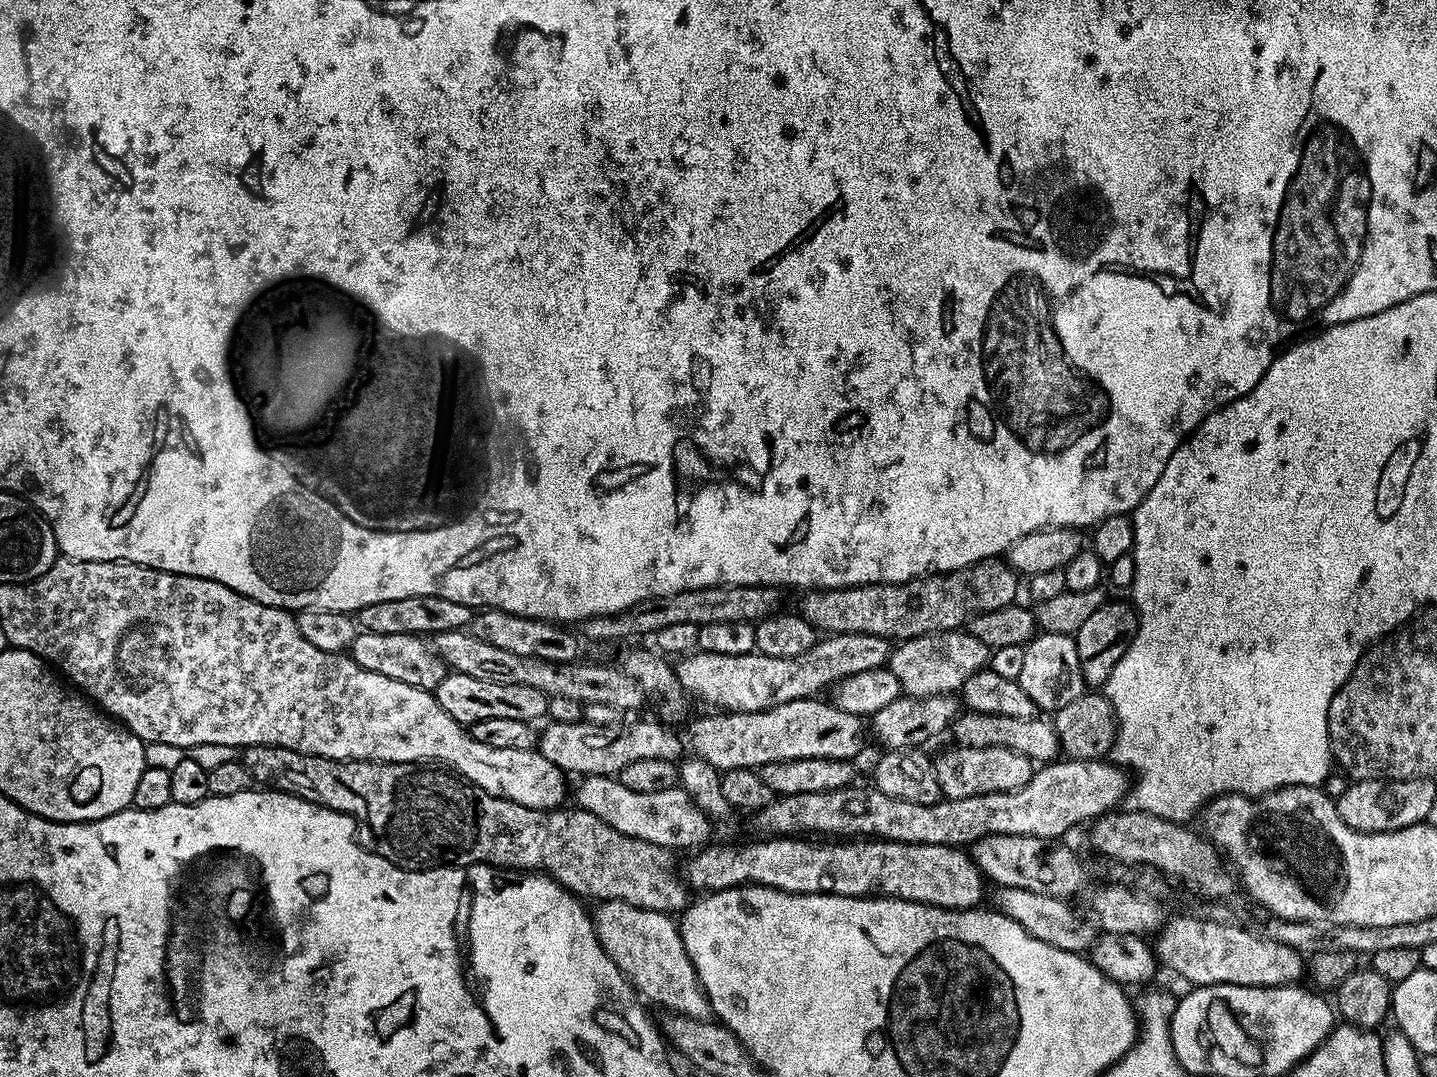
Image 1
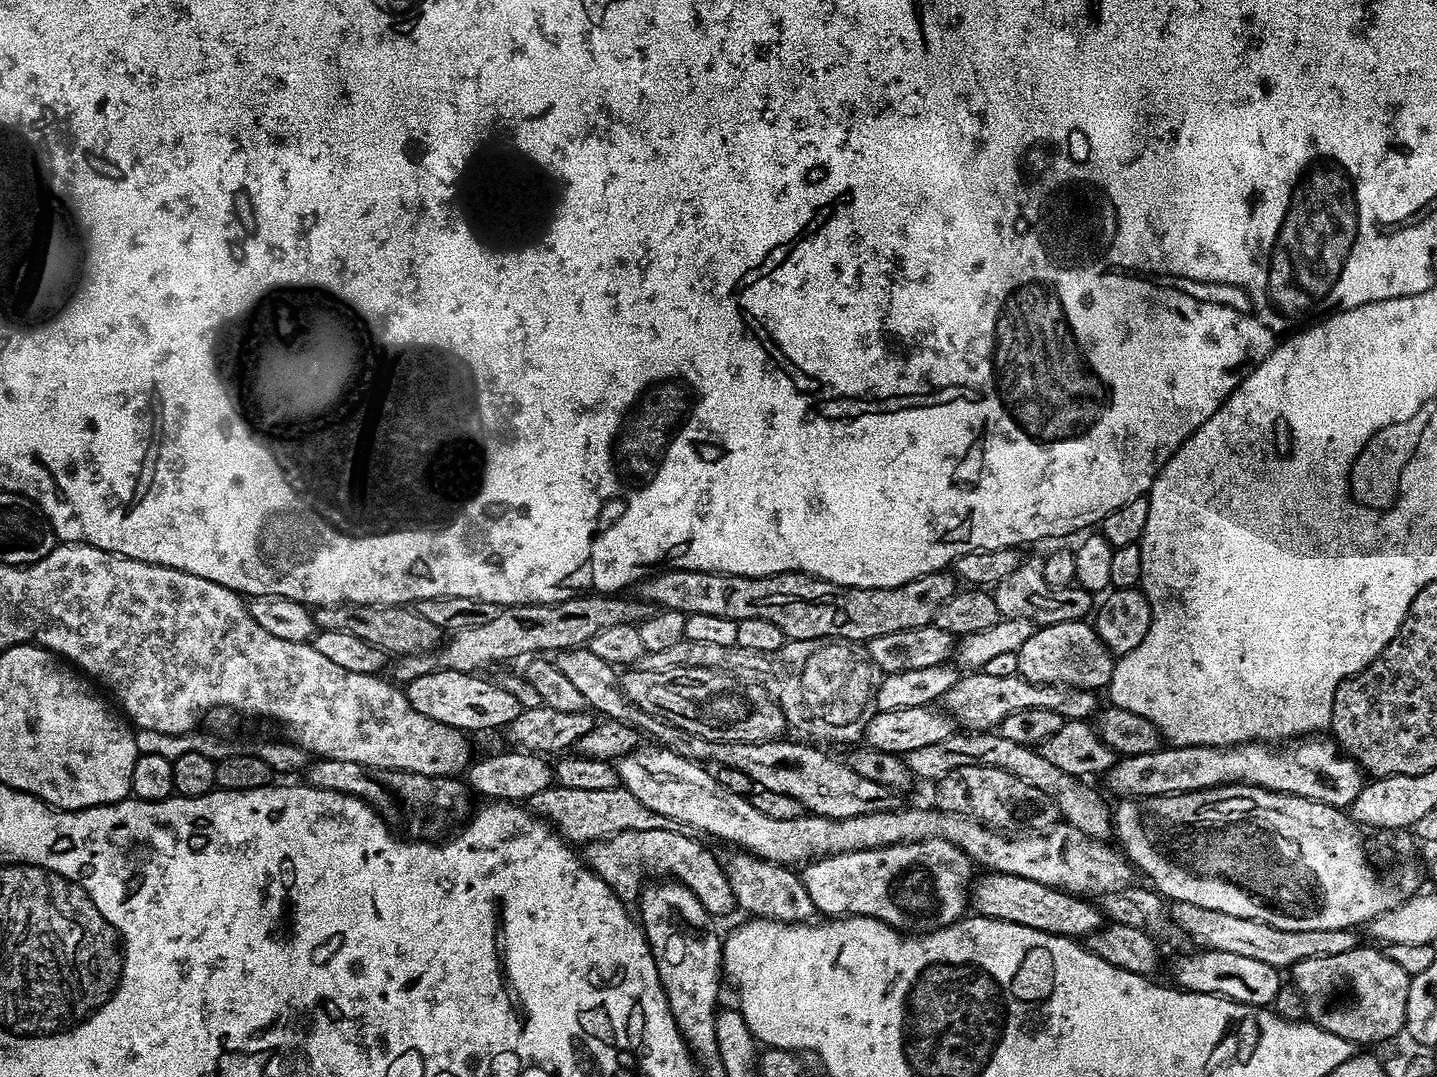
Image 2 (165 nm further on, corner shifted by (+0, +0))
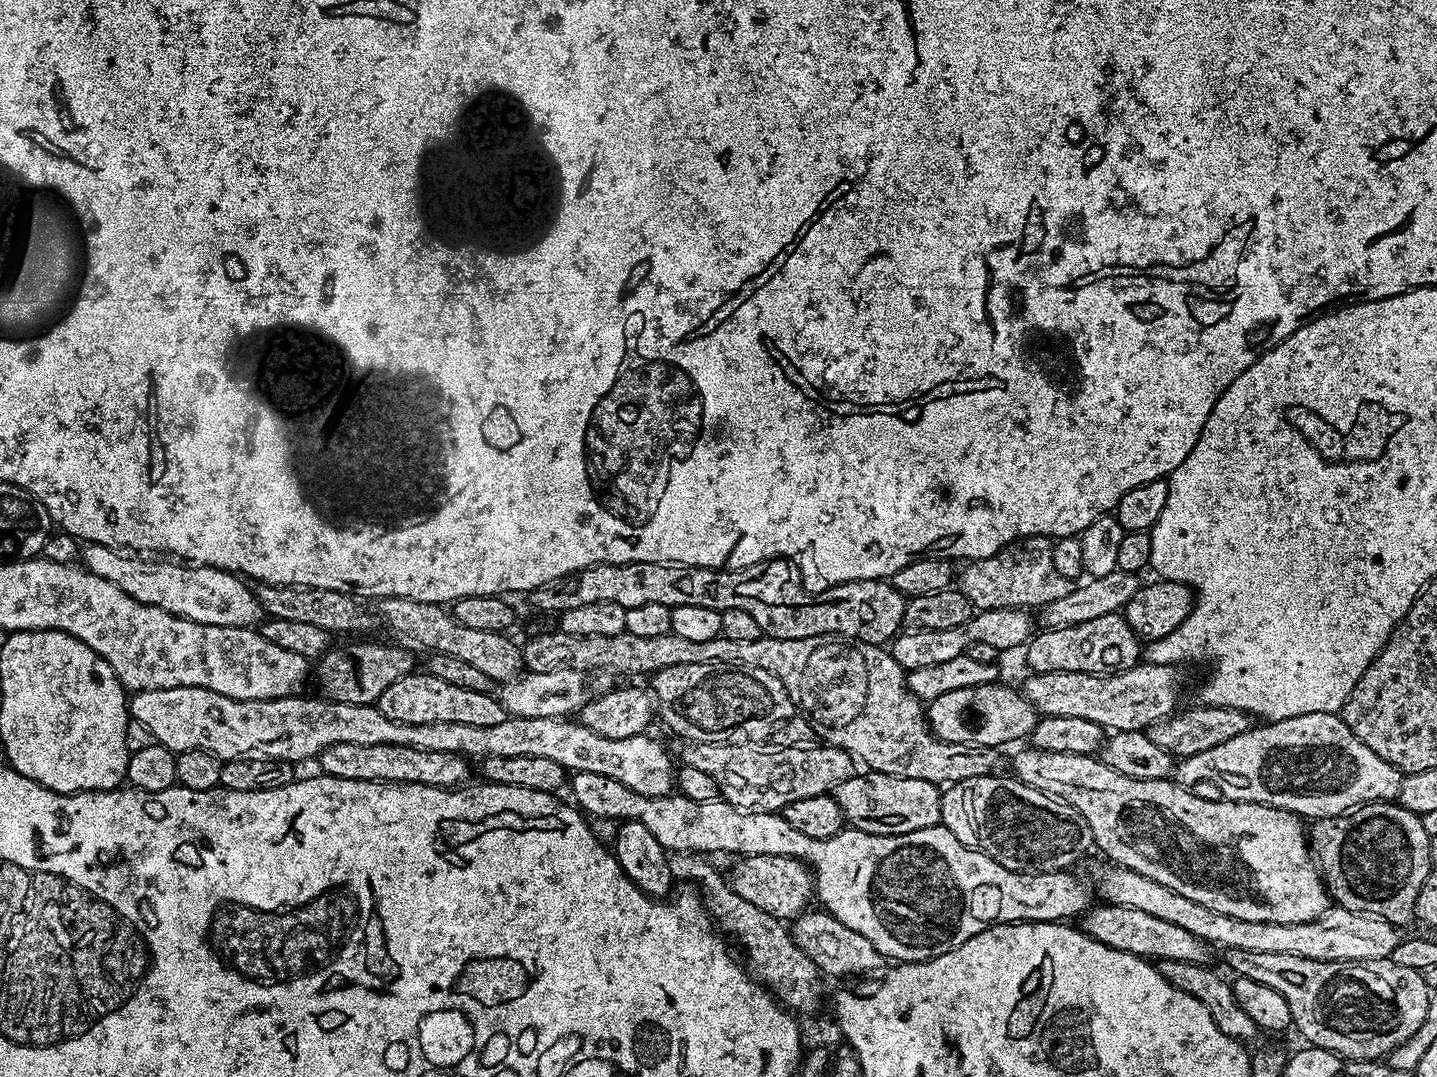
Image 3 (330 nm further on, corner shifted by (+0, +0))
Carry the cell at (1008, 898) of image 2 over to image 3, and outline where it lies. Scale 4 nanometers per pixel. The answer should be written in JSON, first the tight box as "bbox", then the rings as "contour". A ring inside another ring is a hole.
{"bbox":[1082,902,1210,964],"contour":[[[1107,902],[1093,903],[1082,917],[1082,931],[1090,938],[1102,942],[1102,946],[1142,956],[1145,960],[1153,962],[1177,960],[1208,964],[1210,960],[1208,958],[1210,945],[1207,941],[1190,934],[1190,930],[1186,930],[1183,926],[1171,924],[1162,918],[1146,914],[1143,910],[1134,910],[1134,906],[1118,906]]]}

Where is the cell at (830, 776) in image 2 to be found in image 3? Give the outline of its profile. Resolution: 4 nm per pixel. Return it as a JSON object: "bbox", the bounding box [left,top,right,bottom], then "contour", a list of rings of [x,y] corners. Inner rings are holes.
{"bbox":[834,770,941,834],"contour":[[[864,770],[846,778],[846,782],[836,785],[834,797],[841,808],[843,819],[851,827],[870,834],[912,834],[914,830],[933,828],[940,824],[941,789],[939,785],[922,779],[898,778],[890,774]]]}

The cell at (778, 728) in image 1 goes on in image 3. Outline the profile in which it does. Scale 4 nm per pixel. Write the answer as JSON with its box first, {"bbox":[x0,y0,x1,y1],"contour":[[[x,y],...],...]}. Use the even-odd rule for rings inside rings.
{"bbox":[926,682,1038,749],"contour":[[[1004,682],[983,684],[982,686],[966,686],[962,690],[949,690],[940,697],[927,701],[926,719],[932,733],[942,742],[970,746],[976,744],[980,748],[1003,749],[1004,744],[1012,744],[1015,740],[1027,741],[1032,735],[1038,719],[1038,713],[1032,703],[1024,697],[1023,691],[1007,688]]]}

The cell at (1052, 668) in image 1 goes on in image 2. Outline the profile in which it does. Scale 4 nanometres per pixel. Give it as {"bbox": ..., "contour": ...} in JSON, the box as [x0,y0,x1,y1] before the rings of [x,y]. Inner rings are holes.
{"bbox":[1016,619,1116,689],"contour":[[[1087,619],[1037,627],[1016,654],[1019,676],[1035,684],[1055,684],[1062,688],[1107,689],[1116,665],[1112,651],[1098,638]]]}

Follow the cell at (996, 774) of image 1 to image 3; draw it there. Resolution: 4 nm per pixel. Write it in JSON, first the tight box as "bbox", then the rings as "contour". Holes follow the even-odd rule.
{"bbox":[940,775,1093,872],"contour":[[[1000,775],[966,778],[943,789],[940,824],[948,828],[950,834],[958,838],[958,842],[977,848],[979,852],[994,858],[994,862],[1006,866],[1006,870],[1015,872],[1063,872],[1071,869],[1071,864],[1082,859],[1088,851],[1093,851],[1090,826],[1086,818],[1082,818],[1082,814],[1074,810],[1074,806],[1055,796],[1048,796],[1042,790],[1026,786],[1011,775]]]}

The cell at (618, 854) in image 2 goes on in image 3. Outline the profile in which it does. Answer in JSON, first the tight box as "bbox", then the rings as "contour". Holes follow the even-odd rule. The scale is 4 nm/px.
{"bbox":[730,856,814,922],"contour":[[[746,856],[735,861],[730,872],[730,883],[742,898],[754,906],[772,914],[783,922],[791,922],[797,916],[809,911],[811,900],[814,900],[814,877],[811,868],[794,856]]]}

